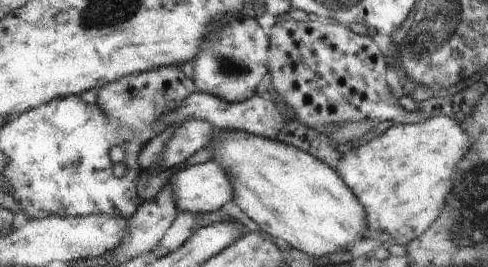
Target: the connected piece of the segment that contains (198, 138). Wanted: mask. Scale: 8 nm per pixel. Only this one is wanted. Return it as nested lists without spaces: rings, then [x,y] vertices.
[[[187,119],[184,126],[177,130],[168,142],[162,156],[163,165],[170,168],[181,166],[189,156],[208,145],[216,134],[214,126],[206,120]]]

